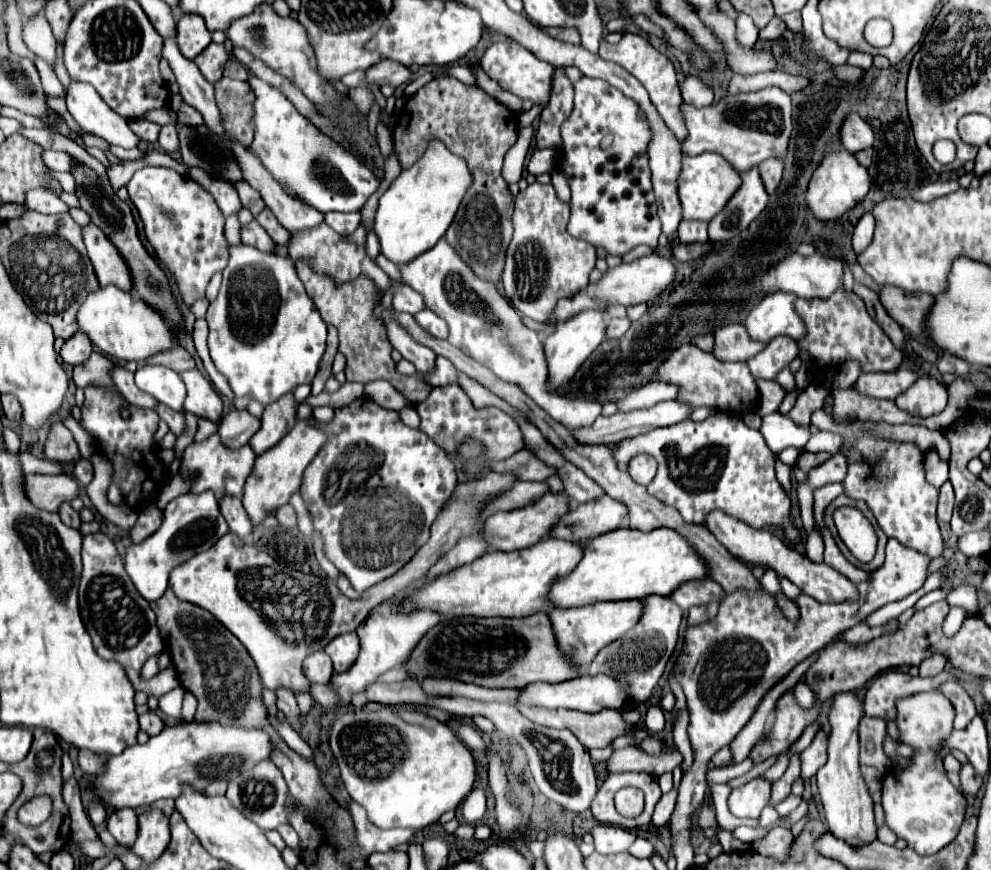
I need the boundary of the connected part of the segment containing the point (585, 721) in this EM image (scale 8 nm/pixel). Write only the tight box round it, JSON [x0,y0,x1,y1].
[517,706,625,750]

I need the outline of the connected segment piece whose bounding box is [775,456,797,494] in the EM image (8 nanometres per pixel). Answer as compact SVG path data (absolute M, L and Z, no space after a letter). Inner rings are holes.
M776 456L776 477L777 480L779 480L781 486L783 486L783 489L787 492L787 494L789 494L792 489L791 474L793 473L793 470L795 470L795 468L797 468L795 465L785 465Z

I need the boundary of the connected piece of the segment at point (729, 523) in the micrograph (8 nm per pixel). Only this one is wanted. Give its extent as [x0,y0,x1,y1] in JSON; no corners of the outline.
[705,510,857,602]

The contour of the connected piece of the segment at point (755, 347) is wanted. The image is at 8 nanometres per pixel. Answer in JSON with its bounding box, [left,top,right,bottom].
[715,324,765,360]

